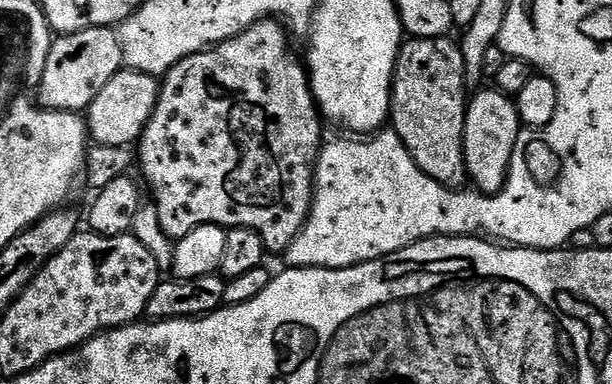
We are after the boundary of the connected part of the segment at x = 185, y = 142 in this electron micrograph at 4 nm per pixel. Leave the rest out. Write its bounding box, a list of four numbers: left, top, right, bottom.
[136,20,324,255]

